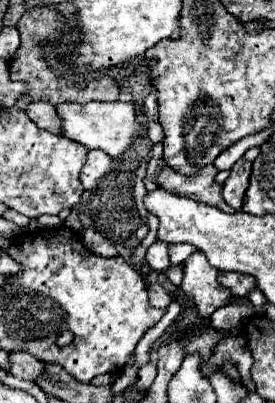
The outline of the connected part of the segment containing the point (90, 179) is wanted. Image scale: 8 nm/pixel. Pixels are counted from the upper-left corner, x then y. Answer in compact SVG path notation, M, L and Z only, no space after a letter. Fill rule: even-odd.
M89 151L87 153L87 163L81 169L81 185L85 189L93 189L97 185L97 179L101 179L101 175L105 175L105 171L109 171L111 167L111 157L105 155L103 151Z

